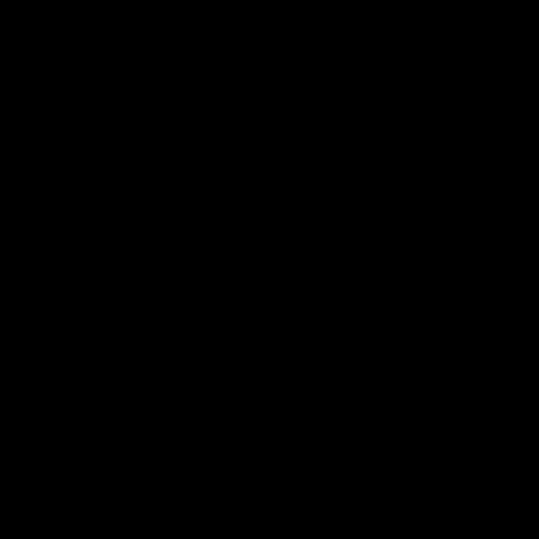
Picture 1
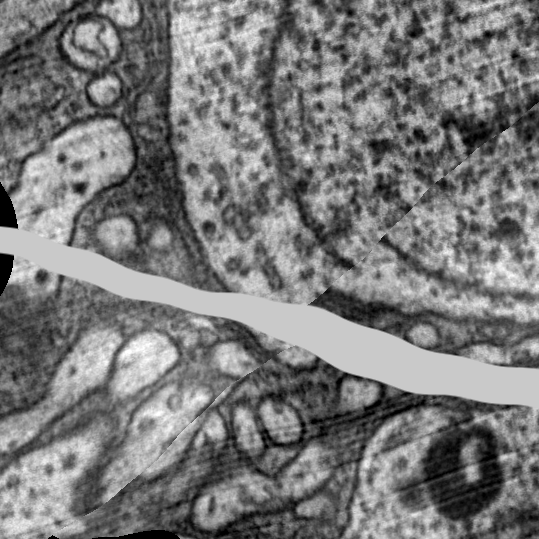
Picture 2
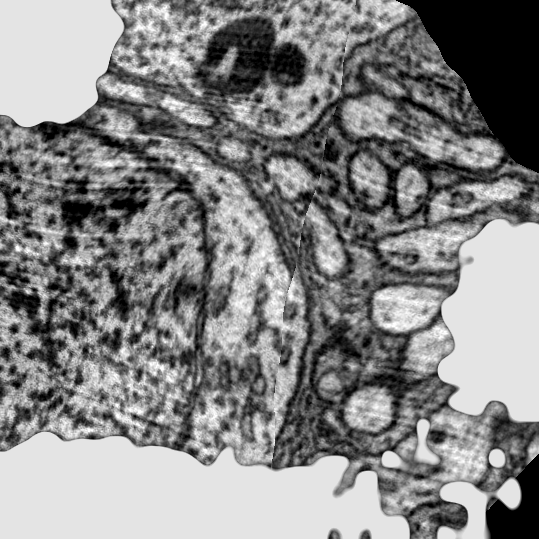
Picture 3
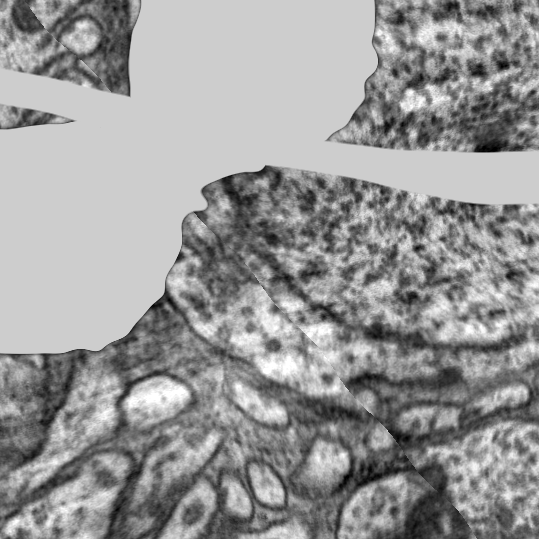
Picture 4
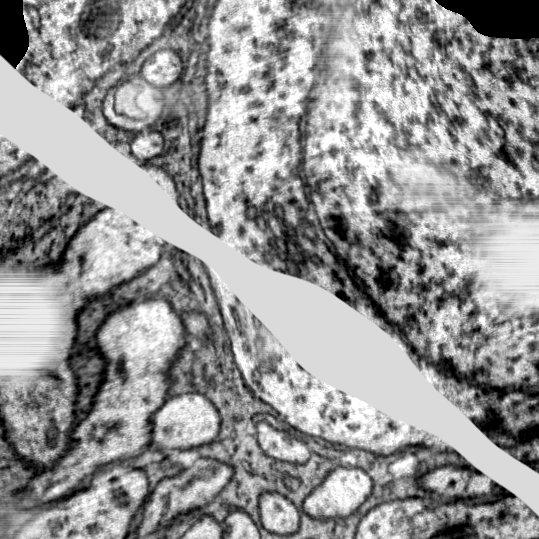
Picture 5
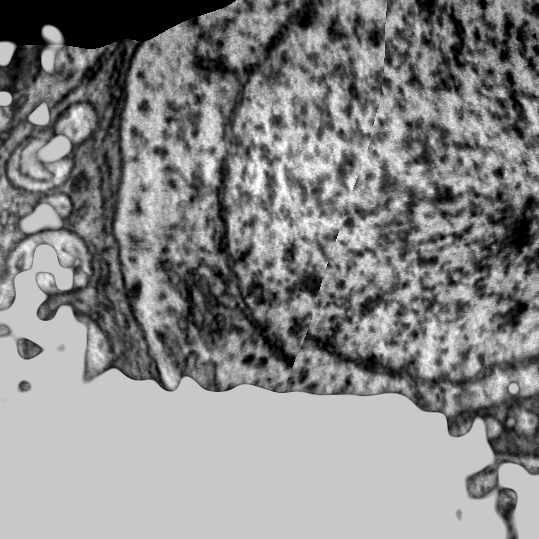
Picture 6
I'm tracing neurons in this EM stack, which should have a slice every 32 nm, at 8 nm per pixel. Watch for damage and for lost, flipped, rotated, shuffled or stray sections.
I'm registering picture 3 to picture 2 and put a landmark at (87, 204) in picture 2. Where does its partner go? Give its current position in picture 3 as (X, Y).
(371, 453)

